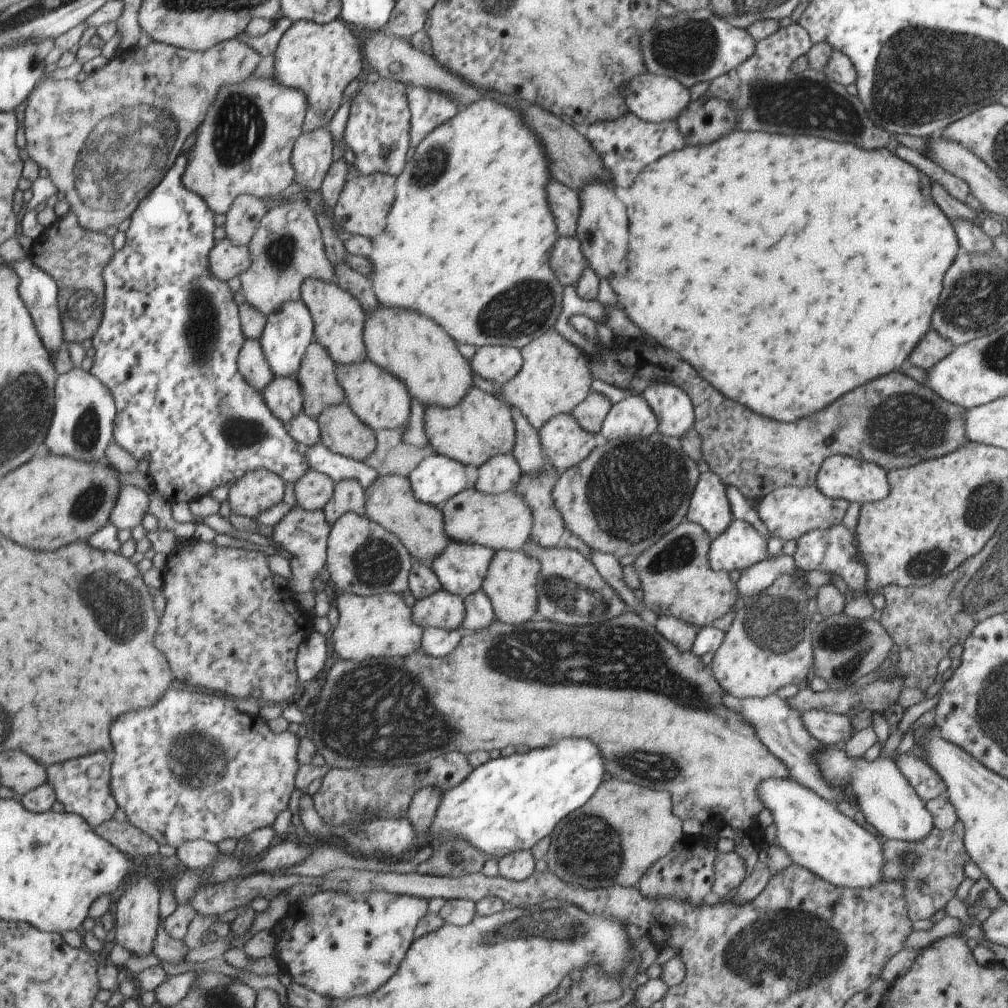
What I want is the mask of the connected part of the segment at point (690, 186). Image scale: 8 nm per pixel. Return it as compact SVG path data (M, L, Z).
M733 130L729 135L724 135L708 145L698 147L684 146L678 151L666 154L664 157L652 162L645 170L639 172L631 186L626 189L617 187L617 194L621 194L621 202L625 202L625 206L629 206L629 215L633 215L633 220L631 220L633 238L629 238L629 262L627 262L629 274L625 272L623 275L613 275L613 278L609 279L608 283L615 294L617 294L618 304L621 306L624 314L637 328L640 328L642 334L647 334L661 347L677 352L678 358L688 362L702 379L706 379L722 395L727 396L736 403L749 407L757 414L765 415L767 418L777 419L784 423L793 422L819 412L827 405L831 405L839 396L843 396L845 392L864 385L865 382L895 371L895 368L899 368L907 356L911 356L912 350L916 348L917 344L925 336L925 333L927 333L927 330L929 330L929 318L931 318L931 312L937 306L937 299L942 289L943 275L947 268L951 266L951 263L957 260L957 253L960 252L955 228L940 207L933 202L932 186L933 182L923 172L906 161L899 159L893 152L887 149L864 149L856 144L851 144L851 142L829 142L825 138L797 136L797 134L791 134L791 136L789 134L787 136L785 134L783 136L771 136L771 134L761 131Z

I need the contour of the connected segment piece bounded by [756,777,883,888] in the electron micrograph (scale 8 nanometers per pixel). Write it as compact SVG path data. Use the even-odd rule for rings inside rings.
M771 777L767 782L761 782L761 790L756 792L771 814L775 845L786 852L792 864L838 887L867 888L883 881L880 875L882 852L877 838L835 810L835 806L825 802L816 791L801 786L791 777Z

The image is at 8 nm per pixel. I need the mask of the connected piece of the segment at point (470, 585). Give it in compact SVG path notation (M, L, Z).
M449 541L443 552L439 556L433 557L427 564L436 573L441 589L458 595L463 600L468 594L479 590L493 553L493 549L481 545Z

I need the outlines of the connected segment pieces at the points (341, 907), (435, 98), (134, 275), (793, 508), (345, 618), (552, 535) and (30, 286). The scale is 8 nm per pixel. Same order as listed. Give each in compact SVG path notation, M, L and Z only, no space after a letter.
M327 889L297 904L285 920L276 927L278 943L276 958L292 981L298 982L327 998L363 997L373 993L396 972L413 942L413 928L427 912L428 899L397 896L385 891L349 894Z
M408 86L409 110L412 112L411 144L417 146L431 130L451 120L461 106L444 91L429 87Z
M188 152L181 154L165 180L140 202L136 212L132 214L130 226L125 232L124 247L116 252L108 265L105 265L103 272L106 284L104 318L92 339L96 351L92 358L92 367L89 370L97 378L100 378L105 386L109 387L116 399L118 413L115 424L115 444L131 454L137 462L147 460L148 456L147 474L152 478L162 497L172 504L182 499L192 500L207 495L208 491L240 479L257 469L272 470L281 475L286 482L294 483L311 470L308 458L306 454L303 454L304 449L292 437L292 434L289 434L287 424L273 414L265 400L264 392L250 385L248 379L240 371L240 352L247 339L240 319L240 306L237 306L229 284L213 275L210 268L210 254L218 243L216 241L215 213L200 194L194 193L185 186L183 176L189 161L191 159L188 158Z
M814 485L806 487L788 486L773 489L762 497L756 506L756 515L768 530L768 536L786 540L797 540L802 534L814 530L825 530L833 525L839 525L845 510L849 508L846 500L831 500L822 495Z
M343 592L336 600L338 625L332 640L334 650L341 658L363 660L363 658L387 659L409 656L420 648L421 628L411 622L412 612L403 604L397 593L379 593L357 596Z
M545 460L545 466L533 474L520 475L513 490L525 498L532 513L530 539L543 548L557 544L564 530L563 518L552 498L552 488L556 482L557 470Z
M30 255L18 262L7 263L11 265L21 279L20 295L28 305L29 312L35 320L40 337L50 353L59 352L65 346L64 321L60 309L60 287L58 282L41 267L37 266Z

